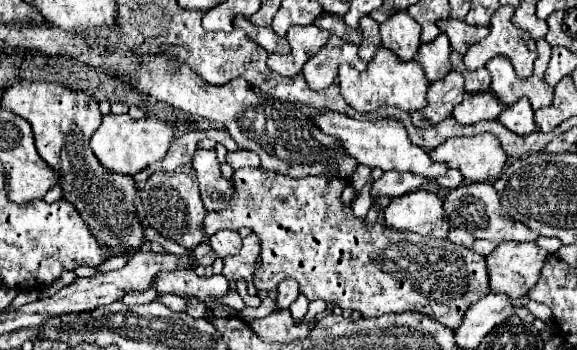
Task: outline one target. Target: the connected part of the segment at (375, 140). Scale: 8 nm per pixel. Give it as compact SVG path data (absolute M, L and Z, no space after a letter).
M320 112L320 114L312 116L312 122L320 130L324 130L328 136L336 136L336 142L340 144L340 148L344 148L344 152L348 152L348 156L356 158L358 164L364 164L368 168L380 168L384 172L388 172L388 170L414 172L414 174L420 174L420 176L432 178L432 180L442 176L448 170L448 166L444 166L442 162L430 160L426 150L412 144L406 134L406 128L398 120L366 122L366 120L348 118L346 114L338 114L338 112Z

